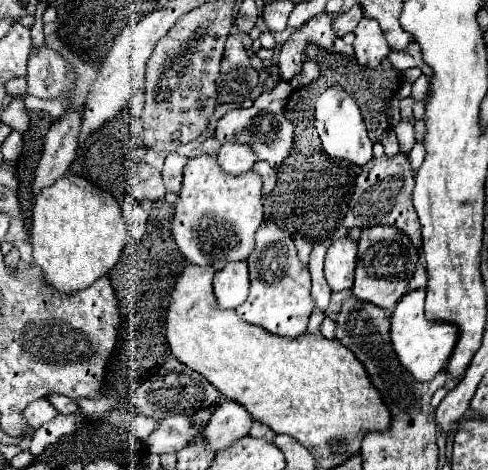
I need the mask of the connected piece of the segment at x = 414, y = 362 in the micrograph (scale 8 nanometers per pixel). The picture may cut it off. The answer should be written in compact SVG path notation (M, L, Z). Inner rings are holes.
M425 289L409 291L401 301L397 303L391 319L391 345L393 351L405 371L409 371L415 381L427 383L431 381L447 363L455 343L457 343L457 331L449 323L431 323L423 315L423 301L425 301Z

